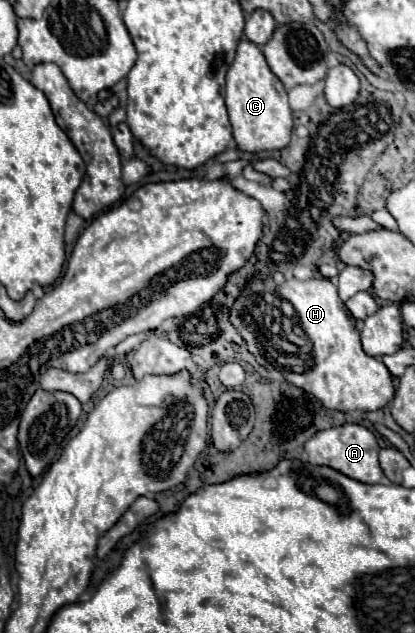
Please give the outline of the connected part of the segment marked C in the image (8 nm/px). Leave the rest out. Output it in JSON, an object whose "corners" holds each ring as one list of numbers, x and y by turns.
{"corners":[[249,39,239,41,235,61,227,71,225,105,229,111,233,137,241,151,259,153,283,149,289,145,293,129,293,111,287,101,287,91,277,79,277,75,269,69,263,51]]}

